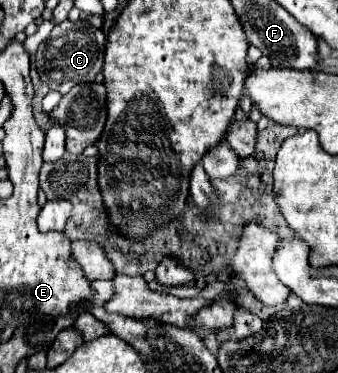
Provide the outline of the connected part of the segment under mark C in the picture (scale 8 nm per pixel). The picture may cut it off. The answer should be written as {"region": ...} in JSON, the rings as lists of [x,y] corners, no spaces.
{"region":[[[65,19],[63,23],[55,25],[49,39],[45,39],[37,53],[35,53],[35,65],[41,81],[49,85],[49,89],[59,91],[65,95],[73,85],[79,83],[89,83],[95,79],[95,75],[103,67],[103,55],[105,55],[105,33],[101,29],[89,27],[83,21],[69,21]]]}

